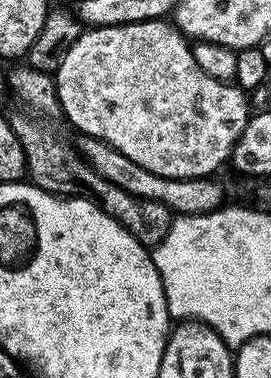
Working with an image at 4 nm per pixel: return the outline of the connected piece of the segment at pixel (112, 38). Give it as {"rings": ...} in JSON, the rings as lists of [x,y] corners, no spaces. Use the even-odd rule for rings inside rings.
{"rings":[[[166,19],[142,20],[136,24],[122,24],[121,26],[105,26],[104,28],[87,28],[69,46],[69,54],[65,54],[65,62],[61,62],[59,69],[54,72],[55,95],[59,98],[59,106],[62,115],[67,115],[67,120],[76,128],[76,133],[84,136],[92,136],[125,154],[129,162],[137,162],[137,166],[143,166],[152,174],[159,174],[161,178],[201,178],[202,176],[214,177],[215,171],[222,164],[226,165],[231,158],[231,151],[235,143],[241,138],[249,119],[249,96],[242,88],[234,83],[209,78],[201,66],[197,66],[197,61],[193,59],[191,44],[186,36],[175,27],[174,23]]]}

